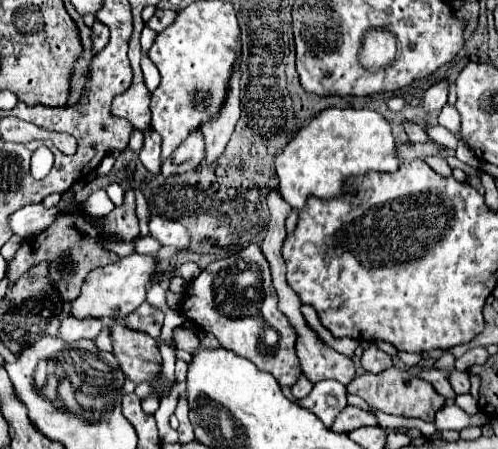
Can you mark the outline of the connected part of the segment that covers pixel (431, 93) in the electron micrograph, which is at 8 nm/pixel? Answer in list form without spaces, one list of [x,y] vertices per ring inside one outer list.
[[[441,81],[441,83],[427,89],[421,105],[427,113],[431,113],[431,111],[441,111],[441,107],[445,103],[447,103],[447,81]]]

